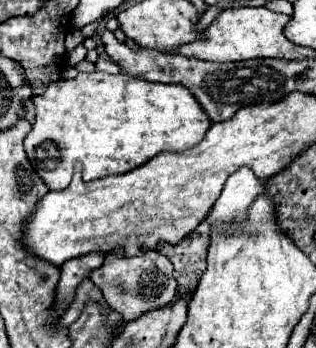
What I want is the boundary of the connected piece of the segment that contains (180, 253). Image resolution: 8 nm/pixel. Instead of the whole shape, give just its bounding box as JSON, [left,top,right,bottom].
[157,221,209,289]

